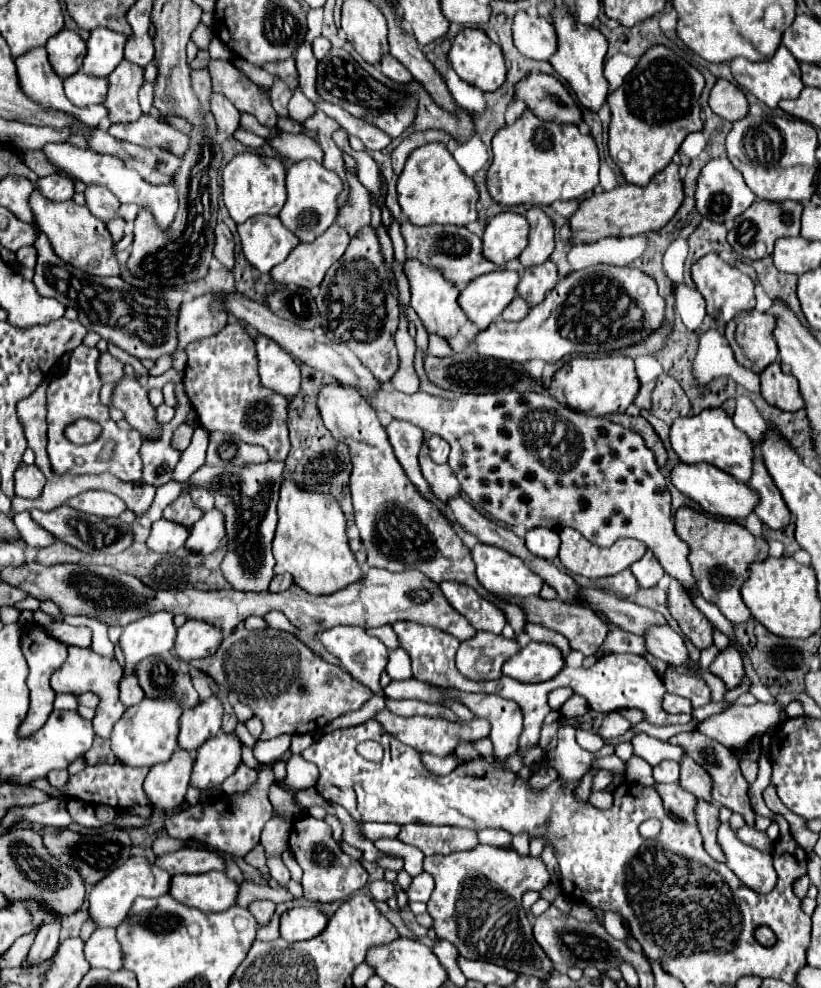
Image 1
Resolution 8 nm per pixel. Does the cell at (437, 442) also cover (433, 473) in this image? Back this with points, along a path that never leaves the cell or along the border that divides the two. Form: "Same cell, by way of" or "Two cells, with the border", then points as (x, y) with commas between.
Two cells, with the border (426, 438), (428, 442), (430, 457), (436, 463), (447, 464)

